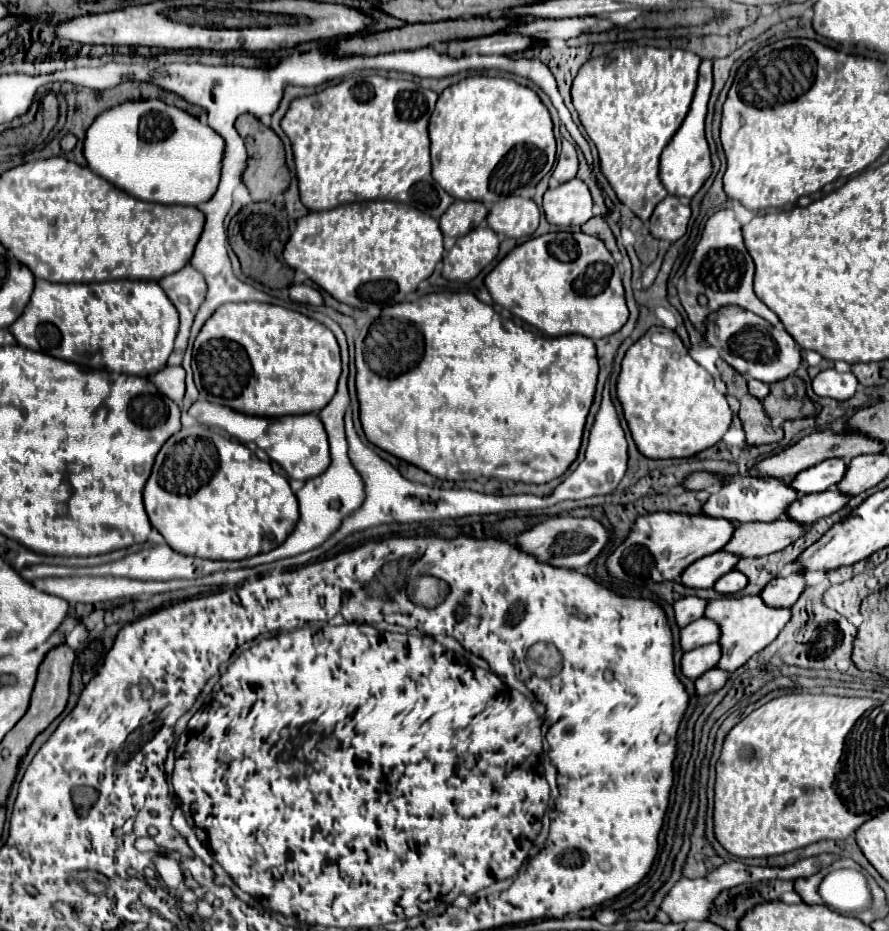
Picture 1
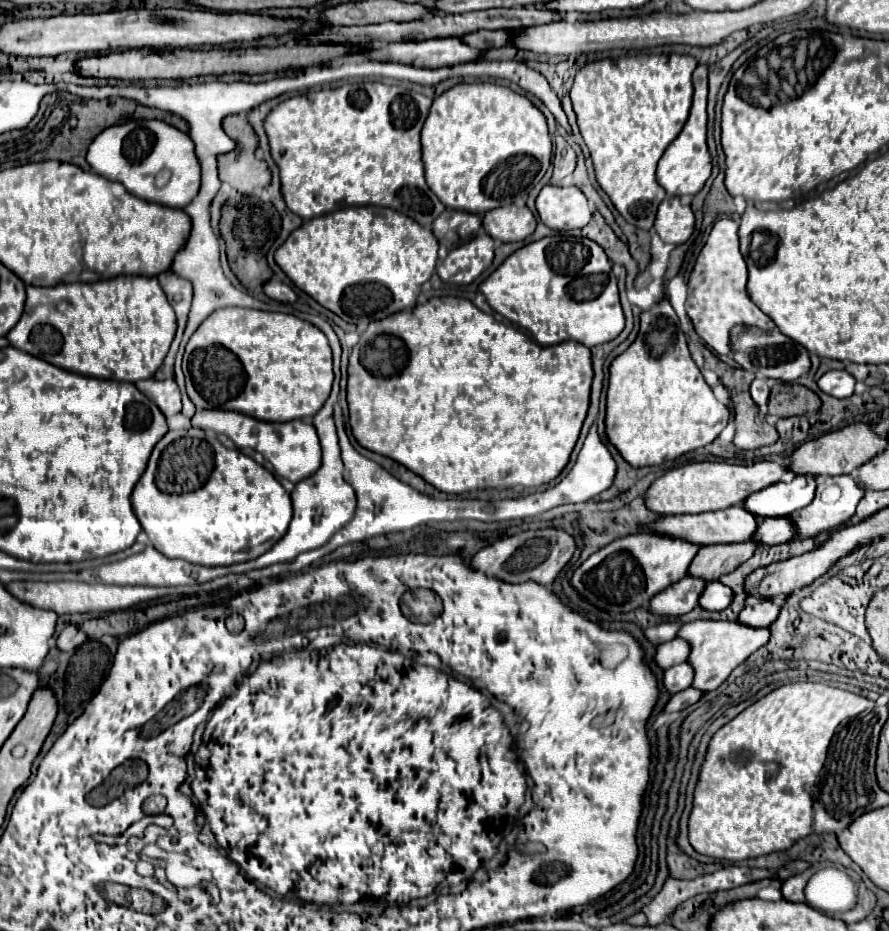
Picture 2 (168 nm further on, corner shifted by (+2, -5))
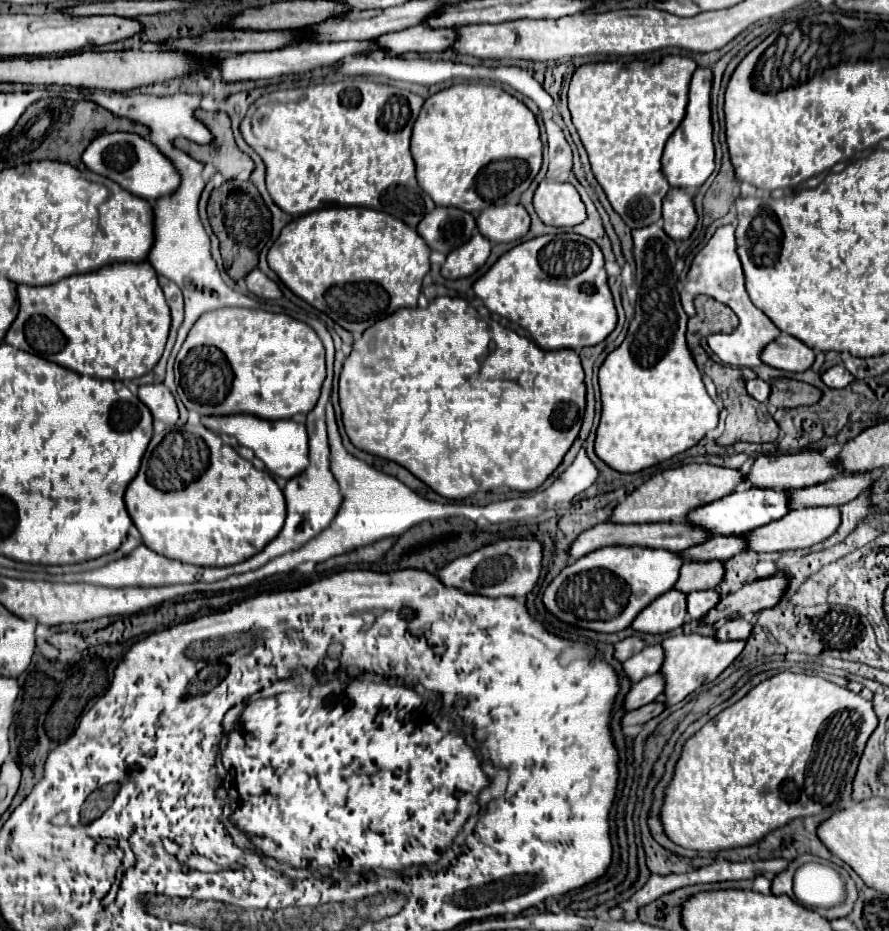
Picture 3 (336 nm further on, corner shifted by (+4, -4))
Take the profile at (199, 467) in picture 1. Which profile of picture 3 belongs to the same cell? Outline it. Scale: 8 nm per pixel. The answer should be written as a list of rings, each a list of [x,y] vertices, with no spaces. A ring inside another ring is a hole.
[[[202,425],[170,427],[152,437],[138,475],[126,489],[126,509],[148,549],[204,567],[204,563],[242,563],[260,553],[284,527],[286,499],[268,471],[256,469],[242,459],[230,445],[224,445],[216,433]]]

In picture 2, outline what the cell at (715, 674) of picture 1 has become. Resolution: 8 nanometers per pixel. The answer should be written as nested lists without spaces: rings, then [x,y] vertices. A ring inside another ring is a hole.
[[[686,688],[686,690],[674,694],[674,696],[668,700],[668,704],[664,706],[664,712],[678,712],[678,710],[684,710],[686,706],[698,702],[700,696],[702,696],[702,692],[698,692],[696,688]]]

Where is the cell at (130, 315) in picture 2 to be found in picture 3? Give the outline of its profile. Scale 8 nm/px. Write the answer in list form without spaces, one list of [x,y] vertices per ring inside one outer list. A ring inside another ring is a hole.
[[[114,263],[94,273],[74,275],[46,287],[18,285],[20,311],[6,333],[6,343],[80,375],[98,379],[138,379],[154,369],[164,353],[170,329],[170,307],[158,285],[154,267],[146,263]]]

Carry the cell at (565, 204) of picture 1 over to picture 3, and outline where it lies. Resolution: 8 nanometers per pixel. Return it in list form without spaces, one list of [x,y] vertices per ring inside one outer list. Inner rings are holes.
[[[542,181],[534,193],[534,209],[542,223],[572,227],[586,219],[586,207],[570,183]]]

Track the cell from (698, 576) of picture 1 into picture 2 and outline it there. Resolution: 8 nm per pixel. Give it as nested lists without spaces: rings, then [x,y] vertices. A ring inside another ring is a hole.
[[[686,576],[680,582],[670,584],[670,588],[660,592],[658,596],[654,596],[650,600],[648,612],[662,616],[662,618],[680,618],[698,604],[698,598],[704,586],[706,586],[704,580]]]

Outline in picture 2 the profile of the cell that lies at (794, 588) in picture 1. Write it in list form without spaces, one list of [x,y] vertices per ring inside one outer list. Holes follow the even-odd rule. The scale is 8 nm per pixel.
[[[754,600],[742,608],[738,620],[742,620],[742,624],[750,624],[750,628],[768,628],[776,620],[778,610],[780,606],[772,600]]]

